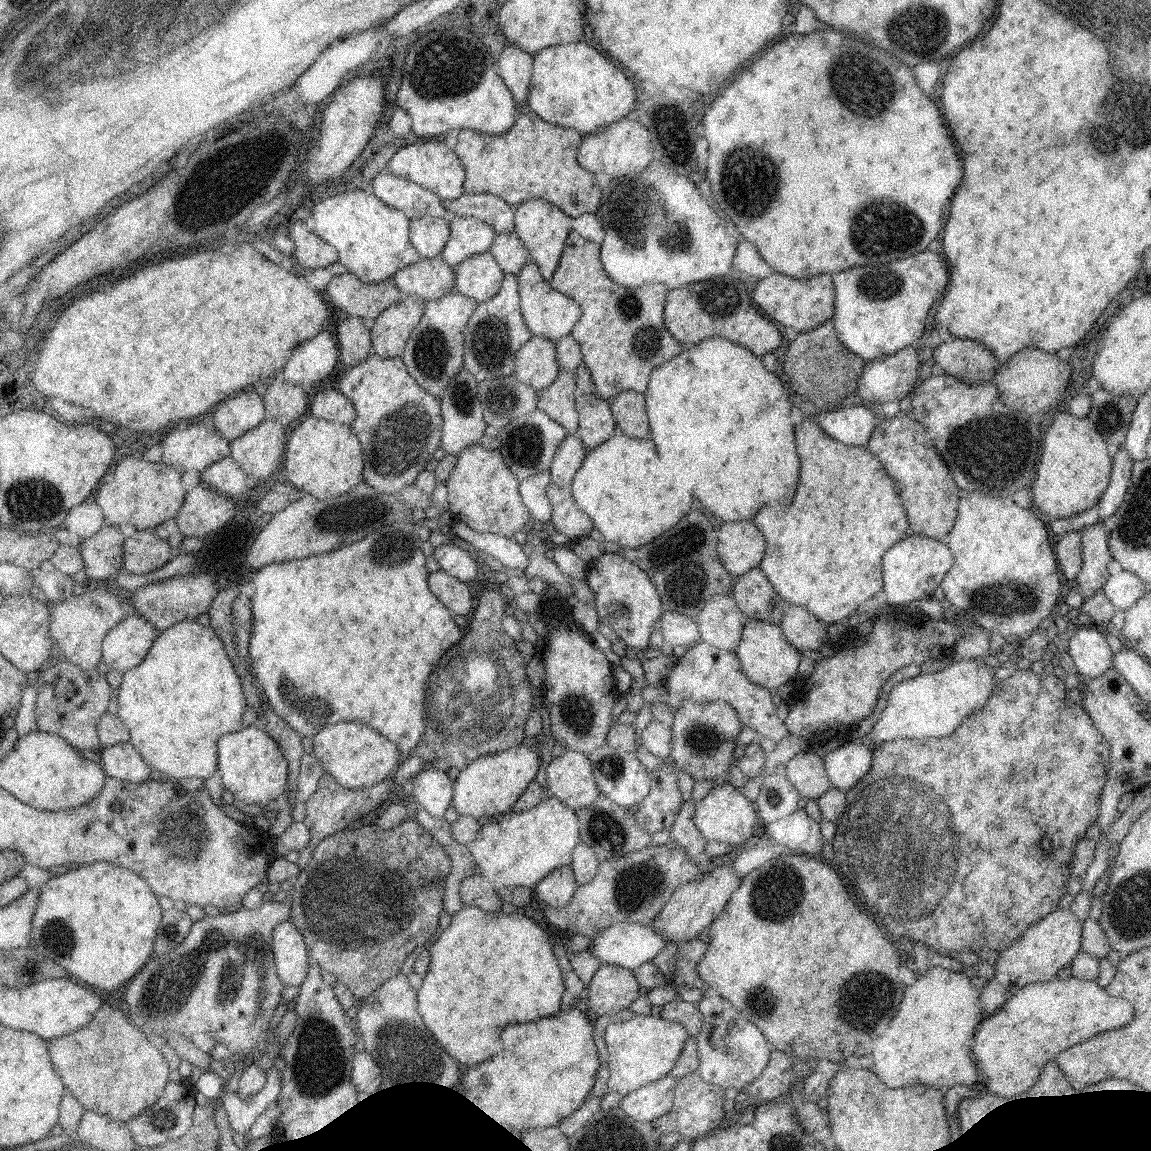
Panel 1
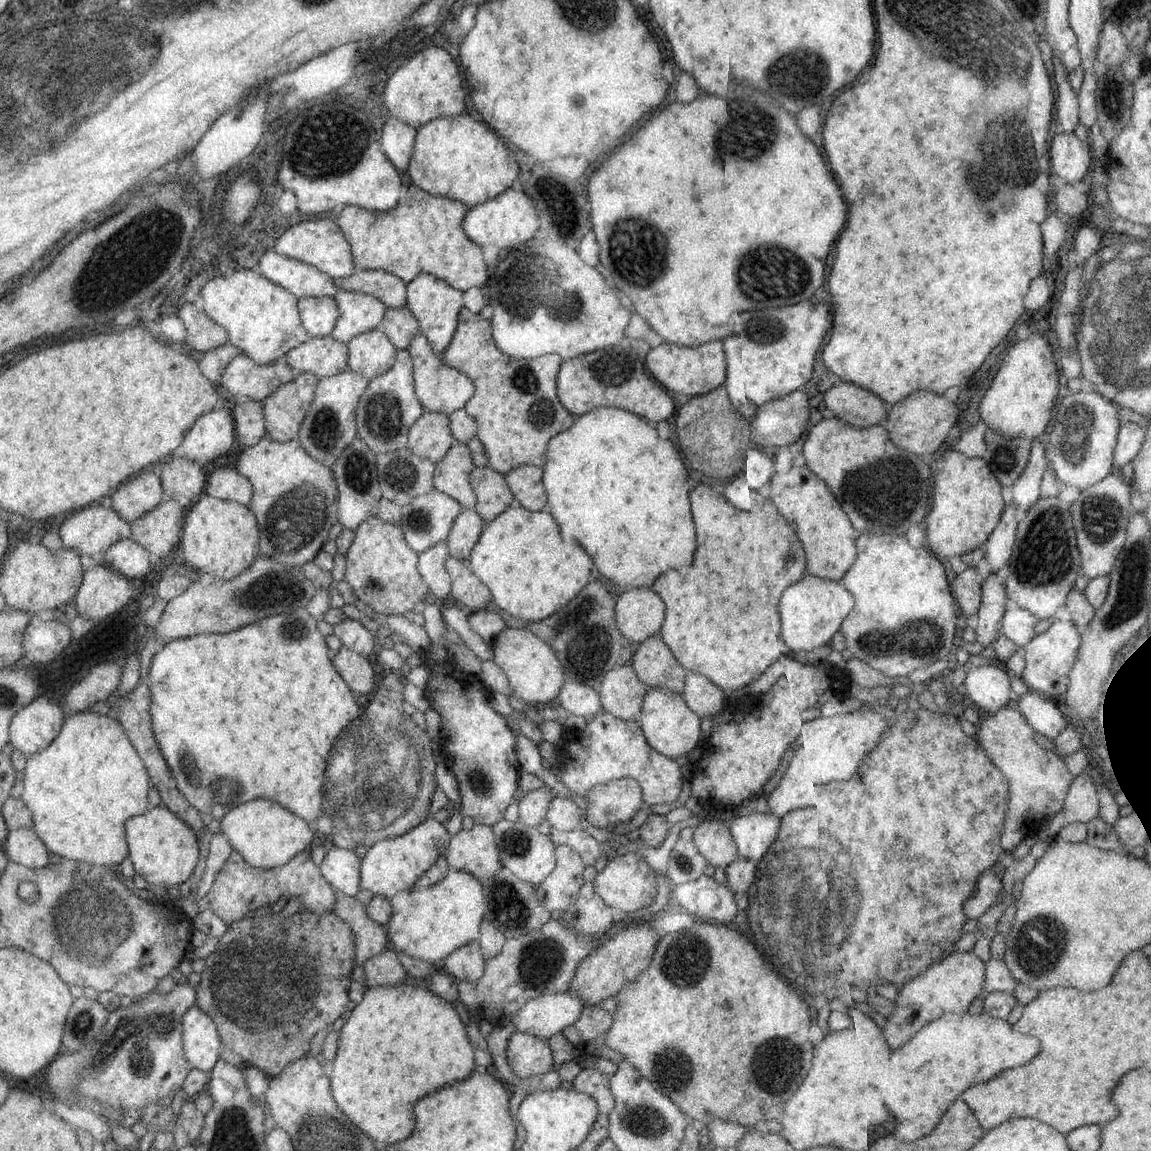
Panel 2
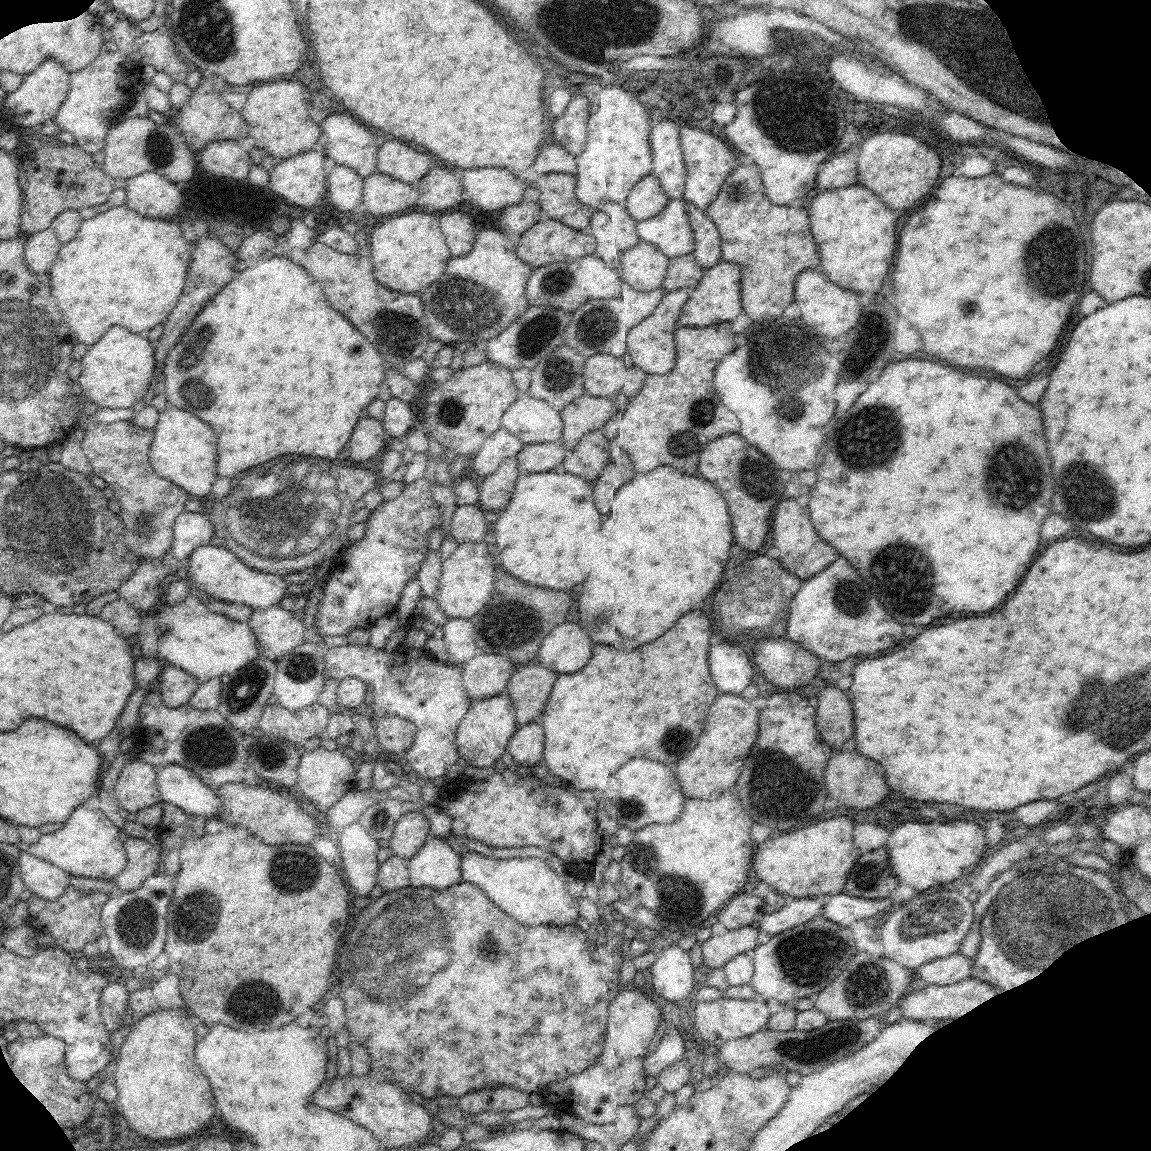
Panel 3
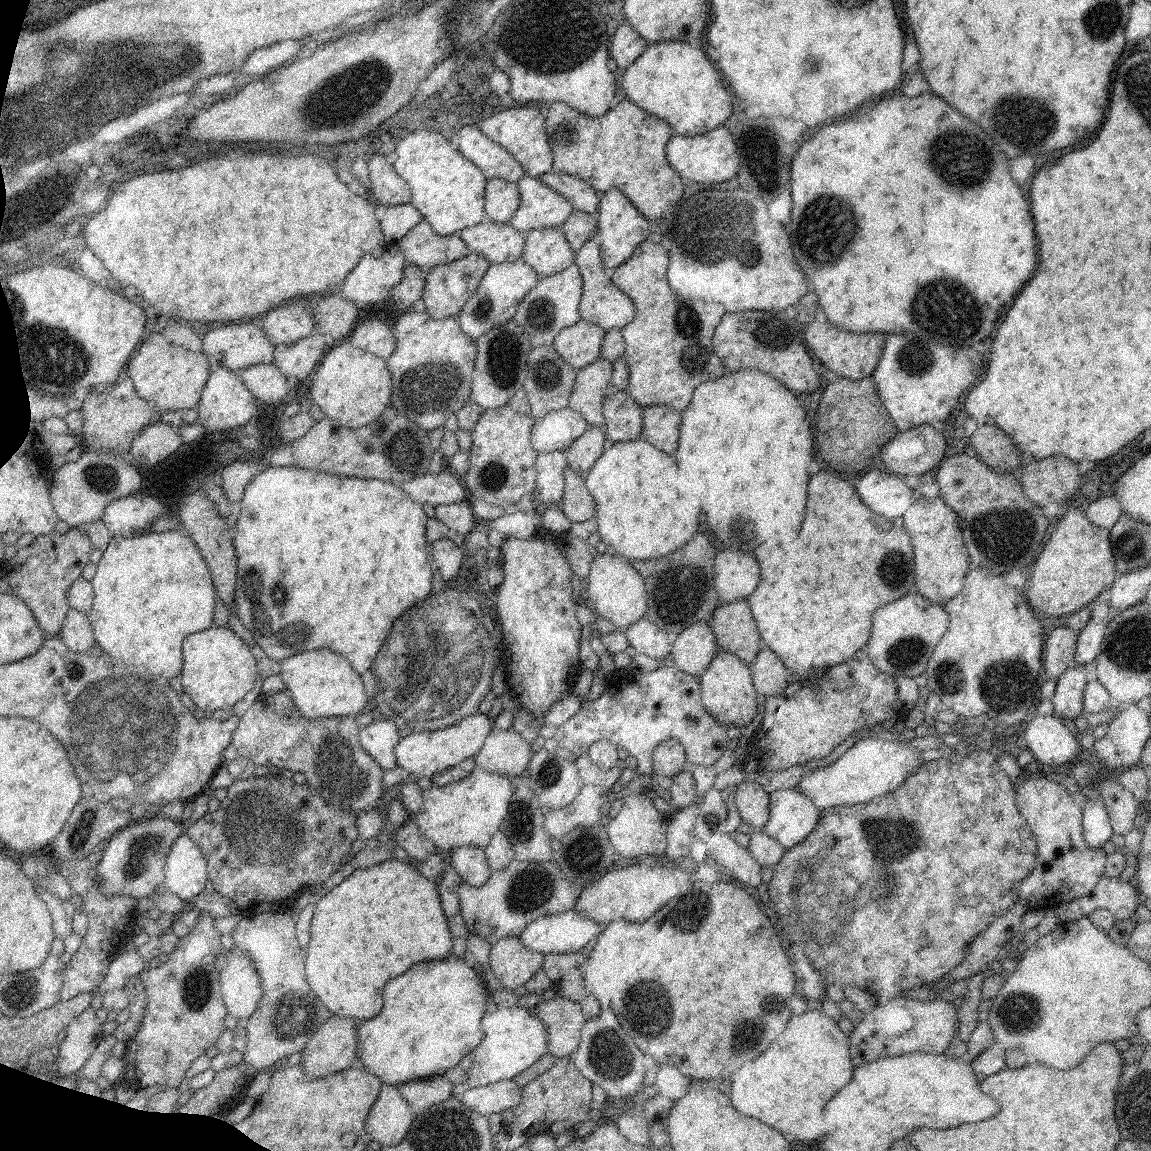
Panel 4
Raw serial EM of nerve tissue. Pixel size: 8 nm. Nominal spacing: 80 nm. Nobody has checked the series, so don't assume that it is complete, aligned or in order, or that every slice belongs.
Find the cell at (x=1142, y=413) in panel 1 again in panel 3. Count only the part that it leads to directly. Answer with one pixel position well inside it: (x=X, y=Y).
(x=843, y=910)

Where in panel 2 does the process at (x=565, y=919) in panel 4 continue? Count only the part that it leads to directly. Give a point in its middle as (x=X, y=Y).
(x=549, y=1015)

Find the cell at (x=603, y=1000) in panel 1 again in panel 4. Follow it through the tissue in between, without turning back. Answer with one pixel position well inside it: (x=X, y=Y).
(x=513, y=964)

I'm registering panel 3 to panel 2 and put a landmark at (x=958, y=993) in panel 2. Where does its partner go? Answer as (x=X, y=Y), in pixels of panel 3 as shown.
(x=393, y=1134)

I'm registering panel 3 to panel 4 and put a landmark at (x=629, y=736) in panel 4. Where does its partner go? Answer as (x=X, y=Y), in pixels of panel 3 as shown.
(x=380, y=697)

